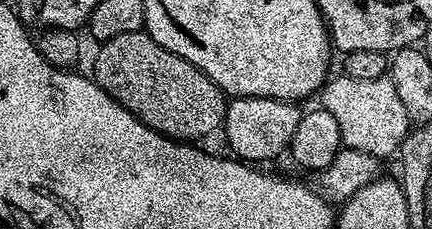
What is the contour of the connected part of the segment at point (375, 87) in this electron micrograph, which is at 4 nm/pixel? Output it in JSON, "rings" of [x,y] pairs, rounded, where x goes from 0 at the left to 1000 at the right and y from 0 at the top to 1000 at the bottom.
{"rings":[[[794,328],[775,336],[752,354],[738,393],[736,459],[773,502],[782,572],[792,572],[796,633],[819,659],[847,659],[873,694],[891,694],[905,668],[907,681],[924,672],[928,633],[944,603],[949,533],[905,332],[875,345],[810,345]]]}

